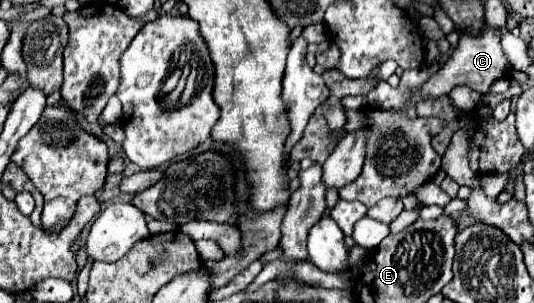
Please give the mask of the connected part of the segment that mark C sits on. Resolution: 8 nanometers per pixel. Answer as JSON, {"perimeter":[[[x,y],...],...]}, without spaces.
{"perimeter":[[[491,31],[491,33],[481,33],[479,37],[471,37],[471,35],[463,35],[459,39],[459,45],[457,49],[453,51],[451,59],[439,69],[439,73],[431,75],[431,79],[423,85],[423,89],[411,99],[411,105],[415,105],[419,99],[431,95],[431,97],[439,97],[439,95],[447,95],[453,87],[457,85],[467,85],[479,93],[487,93],[489,87],[497,81],[497,79],[503,79],[503,77],[509,77],[509,71],[511,71],[511,61],[509,57],[505,55],[503,47],[501,47],[501,41],[499,41],[501,33],[497,31]]]}

